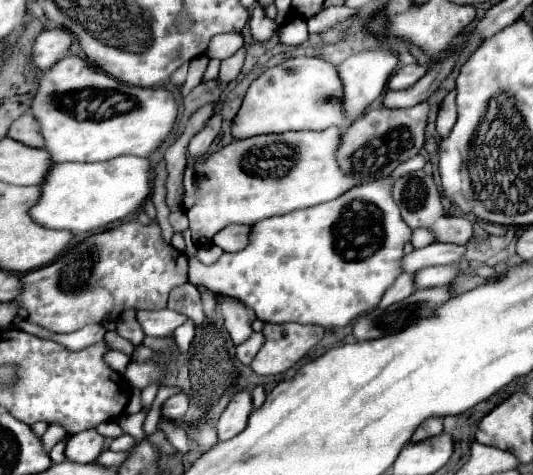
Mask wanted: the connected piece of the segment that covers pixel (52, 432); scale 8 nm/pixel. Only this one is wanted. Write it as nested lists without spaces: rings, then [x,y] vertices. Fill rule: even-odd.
[[[51,424],[49,428],[47,428],[47,432],[41,436],[41,440],[43,440],[43,446],[45,446],[45,450],[49,452],[51,448],[53,448],[53,444],[57,444],[59,440],[63,440],[67,436],[67,432],[65,432],[65,428],[61,428],[61,426],[57,426],[57,424]]]

